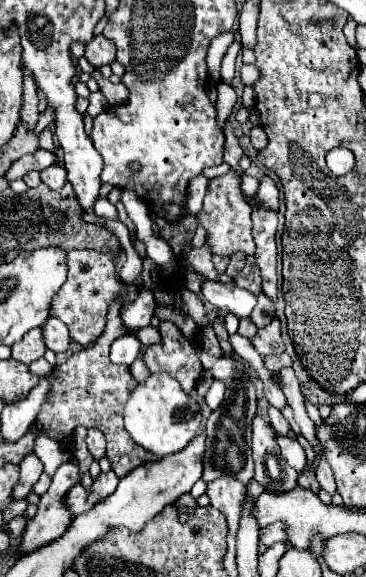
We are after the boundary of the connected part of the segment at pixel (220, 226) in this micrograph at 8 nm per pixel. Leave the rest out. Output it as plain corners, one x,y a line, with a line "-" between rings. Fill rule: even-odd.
233,169
221,177
211,179
203,209
201,213
197,213
197,221
207,231
207,243
211,245
213,255
233,255
237,251
245,255
255,253
255,243
251,235
251,207
245,203
241,181

